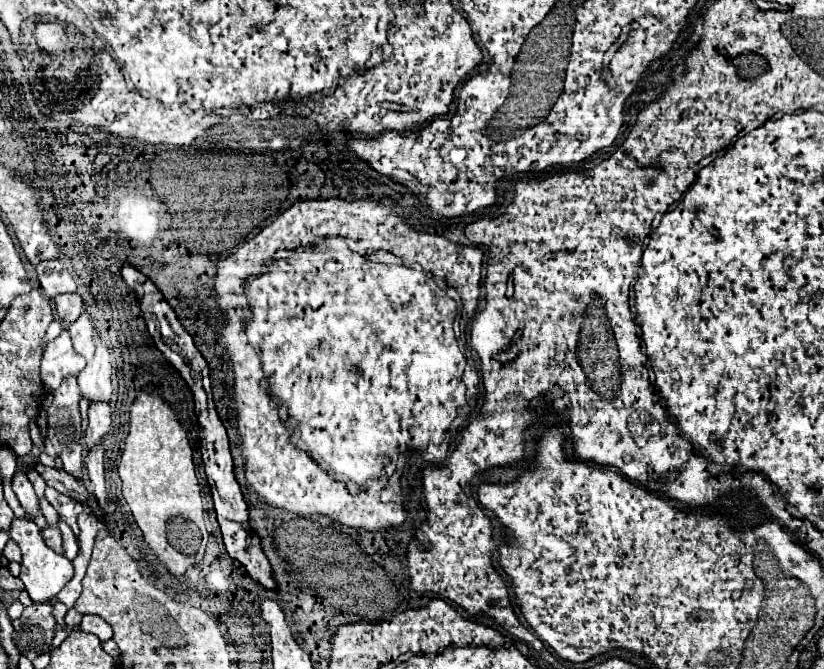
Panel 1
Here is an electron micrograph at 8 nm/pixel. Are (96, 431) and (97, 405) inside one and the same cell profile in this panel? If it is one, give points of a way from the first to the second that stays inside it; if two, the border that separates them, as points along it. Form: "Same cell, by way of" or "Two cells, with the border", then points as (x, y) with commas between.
Same cell, by way of (96, 418)

